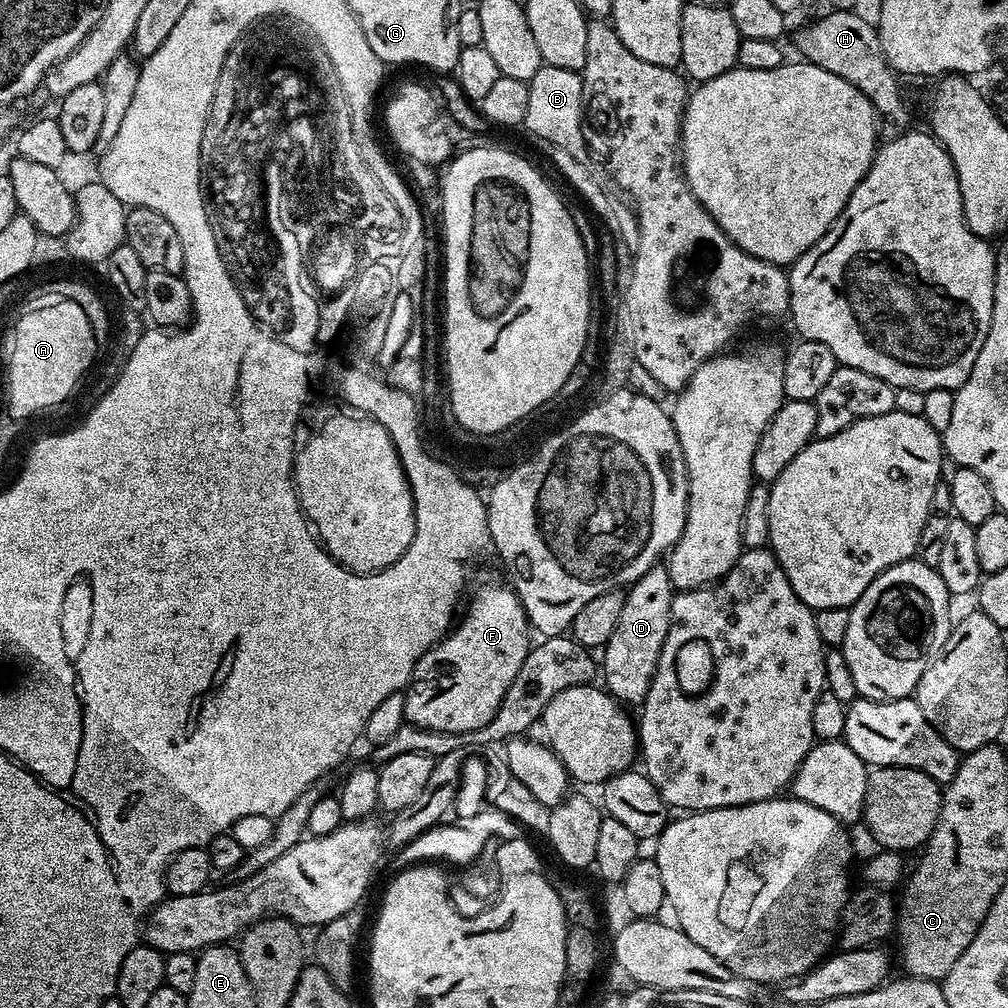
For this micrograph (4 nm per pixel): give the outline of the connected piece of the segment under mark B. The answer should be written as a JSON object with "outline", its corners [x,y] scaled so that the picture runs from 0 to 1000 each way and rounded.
{"outline":[[[540,63],[534,69],[534,73],[530,73],[530,77],[524,80],[524,88],[526,89],[526,101],[522,105],[519,126],[525,127],[534,138],[541,139],[544,145],[554,149],[562,149],[562,153],[565,153],[565,157],[569,157],[575,163],[582,164],[584,160],[583,143],[579,140],[581,124],[579,122],[580,87],[578,74],[569,69],[558,69],[554,65]]]}

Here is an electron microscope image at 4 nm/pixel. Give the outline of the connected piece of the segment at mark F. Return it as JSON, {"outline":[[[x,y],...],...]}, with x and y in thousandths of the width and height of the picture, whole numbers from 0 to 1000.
{"outline":[[[484,575],[474,580],[468,587],[468,596],[460,612],[458,607],[444,630],[414,655],[413,664],[401,687],[401,713],[404,717],[436,726],[459,726],[463,722],[482,720],[482,716],[490,712],[506,677],[510,677],[514,665],[518,665],[518,657],[522,657],[526,642],[526,620],[520,607],[520,598],[512,592],[511,583],[500,579]]]}

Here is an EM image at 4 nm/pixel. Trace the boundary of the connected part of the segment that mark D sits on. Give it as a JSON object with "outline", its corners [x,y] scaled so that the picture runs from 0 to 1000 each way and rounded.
{"outline":[[[652,558],[637,573],[633,573],[622,584],[617,609],[609,629],[605,629],[603,638],[597,644],[597,675],[619,698],[638,699],[645,685],[647,670],[651,667],[661,629],[665,625],[665,601],[669,584],[662,563]]]}

